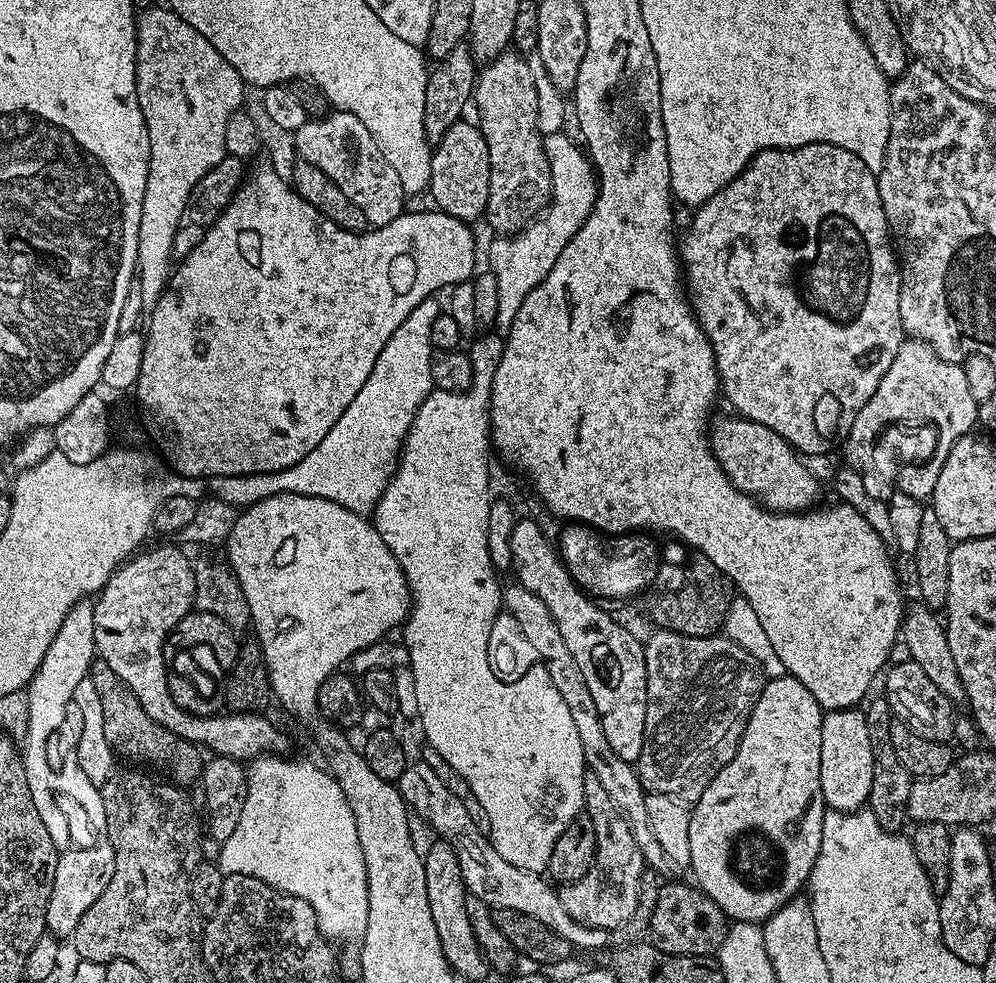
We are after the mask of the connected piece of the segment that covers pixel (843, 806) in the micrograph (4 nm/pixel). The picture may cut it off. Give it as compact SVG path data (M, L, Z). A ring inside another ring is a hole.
M859 707L824 712L822 722L822 766L820 789L824 803L831 811L859 812L867 805L874 782L876 749L866 726L866 718Z

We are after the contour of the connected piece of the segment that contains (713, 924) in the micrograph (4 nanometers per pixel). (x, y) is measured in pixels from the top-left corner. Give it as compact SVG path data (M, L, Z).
M668 884L657 890L656 901L652 904L652 917L648 920L648 928L652 931L650 943L666 954L712 958L722 946L730 924L709 896L699 887L689 884Z

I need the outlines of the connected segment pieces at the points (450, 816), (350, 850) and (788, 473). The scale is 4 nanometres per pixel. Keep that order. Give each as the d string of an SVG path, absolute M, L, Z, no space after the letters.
M409 763L408 769L400 775L398 787L409 809L415 815L417 812L440 835L437 837L454 850L458 858L458 866L462 866L465 889L471 895L482 898L482 902L486 902L488 908L514 910L537 919L577 949L607 946L609 929L591 928L578 922L566 912L557 889L555 887L552 889L553 885L541 873L527 872L518 866L510 866L510 862L506 862L506 858L502 858L502 854L494 850L485 829L474 826L474 818L470 818L470 810L466 810L466 806L462 806L462 802L458 802L458 798L454 798L450 790L446 790L442 778L438 778L428 764Z
M263 754L247 765L251 796L240 828L224 850L224 868L252 871L264 876L270 886L310 902L324 937L337 945L359 945L366 934L370 898L350 802L331 772L319 763L284 759L288 758Z
M739 414L731 415L711 425L710 443L717 462L732 483L774 512L803 512L815 505L819 501L816 499L820 496L820 484L815 474L803 464L801 453L774 434L770 426L746 420Z

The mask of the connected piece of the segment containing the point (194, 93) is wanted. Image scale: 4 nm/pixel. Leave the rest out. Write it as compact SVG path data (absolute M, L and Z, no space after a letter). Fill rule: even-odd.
M153 6L145 8L139 13L136 22L136 93L138 94L138 106L142 110L142 118L146 122L146 130L150 134L150 166L146 178L146 194L142 198L142 222L138 230L138 258L136 259L135 279L142 290L142 306L145 310L151 310L158 303L160 296L168 286L170 273L174 268L172 247L174 246L174 234L178 230L178 222L182 218L190 194L194 190L194 186L198 186L202 174L206 174L206 170L210 170L214 166L218 166L218 162L222 162L227 150L226 124L232 114L241 111L243 104L240 103L244 100L244 91L246 91L246 85L244 79L238 74L238 70L234 70L234 66L230 66L230 62L226 62L226 58L222 58L222 54L218 54L218 50L214 50L212 43L206 38L202 38L202 34L198 34L198 30L194 30L194 26L187 24L178 13L167 6L161 6L161 8Z

